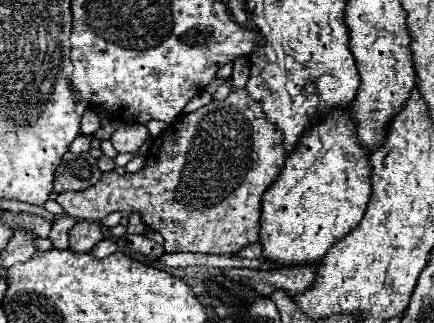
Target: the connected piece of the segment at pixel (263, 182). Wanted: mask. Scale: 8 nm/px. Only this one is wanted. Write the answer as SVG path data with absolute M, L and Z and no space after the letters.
M238 90L238 92L230 92L230 96L226 100L212 100L210 104L202 106L200 110L192 112L192 114L182 114L178 116L158 138L152 140L152 146L146 154L146 164L142 170L138 170L136 174L116 174L116 172L106 172L102 174L102 178L98 180L96 186L92 188L86 188L86 190L80 190L80 192L62 192L56 202L64 208L66 214L70 214L72 218L78 218L78 220L90 220L90 222L98 222L102 220L104 216L112 214L112 212L122 212L122 216L130 216L130 214L140 214L142 222L150 228L150 230L156 230L162 234L164 238L164 250L170 254L170 252L204 252L204 254L236 254L240 252L242 248L246 248L248 244L254 244L258 242L258 232L260 232L260 208L262 208L262 194L268 190L268 186L280 176L282 168L284 168L284 160L286 160L286 154L284 154L284 146L282 146L282 134L276 132L274 124L270 124L266 118L264 118L264 112L260 108L260 104L252 98L248 98L246 90Z

